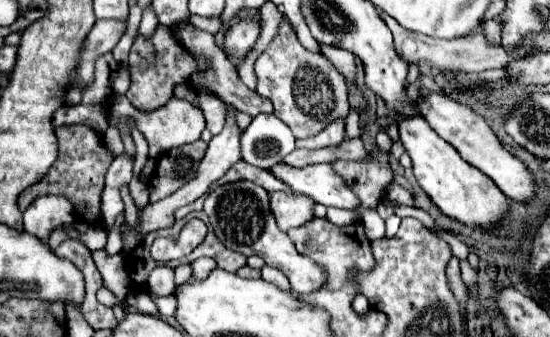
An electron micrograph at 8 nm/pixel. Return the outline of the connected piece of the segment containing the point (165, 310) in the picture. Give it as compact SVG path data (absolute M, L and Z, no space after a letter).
M172 295L168 297L152 297L160 309L160 315L164 317L172 317L176 313L176 299L172 299Z

